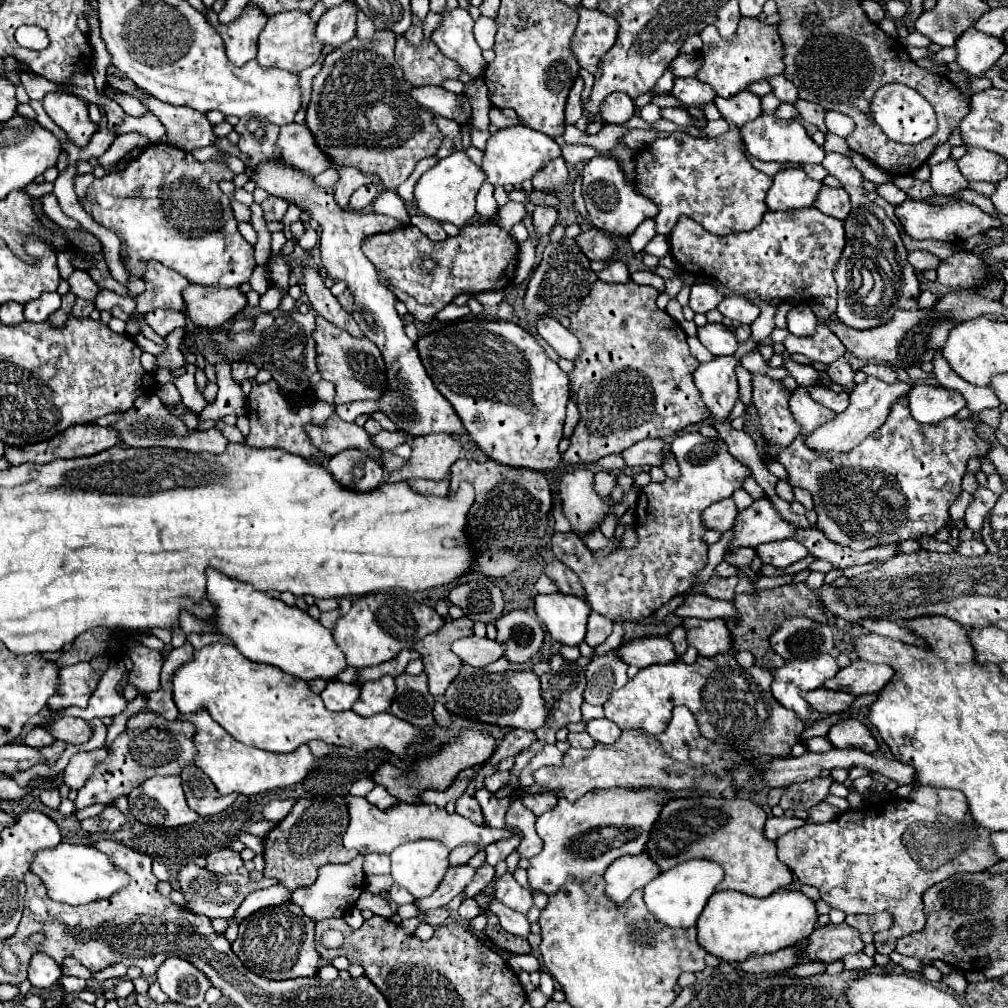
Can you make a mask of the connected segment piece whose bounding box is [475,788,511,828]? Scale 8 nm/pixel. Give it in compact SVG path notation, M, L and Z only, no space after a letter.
M485 788L477 790L475 792L475 798L483 810L483 816L485 816L485 826L491 826L491 828L503 828L505 826L505 812L507 812L507 806L511 804L511 798L495 798L495 794L487 792Z

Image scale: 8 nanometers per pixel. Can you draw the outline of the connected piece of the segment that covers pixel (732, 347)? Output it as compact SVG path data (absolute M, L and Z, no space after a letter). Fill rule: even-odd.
M707 324L697 330L697 336L705 344L705 348L715 356L735 354L735 350L739 348L735 334L723 324Z

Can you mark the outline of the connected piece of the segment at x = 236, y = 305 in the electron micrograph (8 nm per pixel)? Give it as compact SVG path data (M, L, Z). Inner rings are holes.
M191 284L183 290L187 300L187 316L199 328L219 328L235 318L245 306L247 298L239 288L217 288Z

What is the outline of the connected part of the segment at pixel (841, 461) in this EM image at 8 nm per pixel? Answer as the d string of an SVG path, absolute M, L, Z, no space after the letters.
M797 388L797 390L791 394L789 408L791 408L791 414L793 414L795 422L799 424L801 432L799 432L799 436L797 436L789 446L783 448L783 452L777 452L777 462L781 462L781 464L785 466L785 470L787 470L787 482L789 482L791 486L799 486L799 488L805 488L805 490L811 492L813 502L815 502L815 512L817 512L817 516L819 516L817 526L825 532L825 536L827 536L829 540L833 540L833 542L851 546L853 550L867 550L867 548L873 548L873 546L879 546L879 544L891 544L891 542L903 542L903 540L917 540L921 534L935 536L941 526L949 524L949 506L951 506L951 502L961 494L961 478L963 478L965 468L967 468L967 458L971 458L971 456L986 456L991 447L991 444L989 444L987 440L983 440L983 438L979 438L979 436L975 434L975 424L973 424L971 420L947 418L947 420L943 420L943 422L939 422L939 424L923 426L923 424L919 424L919 422L915 422L915 420L911 418L909 406L907 406L907 398L899 398L899 400L891 406L891 414L887 416L887 422L885 422L879 430L875 430L875 434L867 436L859 446L855 446L855 448L849 450L849 452L843 452L843 454L825 454L825 456L823 456L823 452L807 450L807 444L803 442L803 438L807 438L807 434L811 434L811 430L817 430L823 422L829 422L831 418L835 418L837 412L827 410L827 406L823 406L823 404L819 404L819 402L813 402L811 394L809 394L805 388Z

